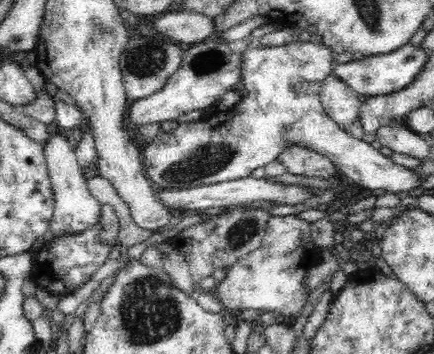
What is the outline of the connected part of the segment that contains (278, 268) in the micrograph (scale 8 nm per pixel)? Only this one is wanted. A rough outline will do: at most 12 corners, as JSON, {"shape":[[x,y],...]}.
{"shape":[[272,216],[214,294],[292,327],[320,251],[310,222]]}

